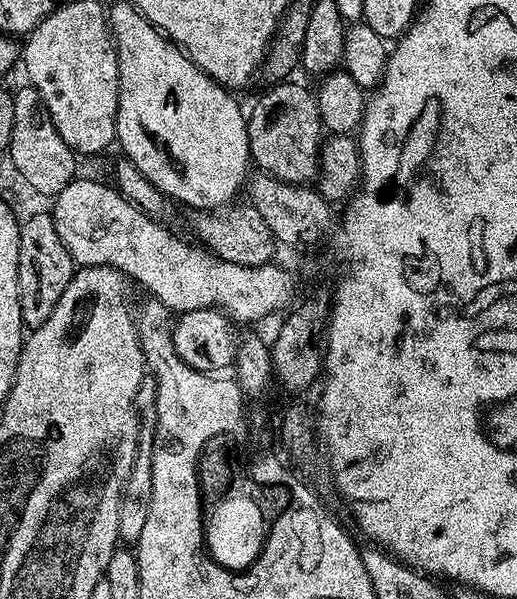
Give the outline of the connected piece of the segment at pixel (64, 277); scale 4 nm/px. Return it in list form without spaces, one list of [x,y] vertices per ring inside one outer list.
[[[51,213],[33,216],[20,222],[20,239],[18,240],[18,296],[22,308],[22,320],[25,327],[35,328],[50,320],[50,312],[62,300],[62,292],[70,284],[74,273],[74,263],[70,252],[66,252],[66,244],[62,244],[62,236],[58,236],[58,228],[54,226]]]

